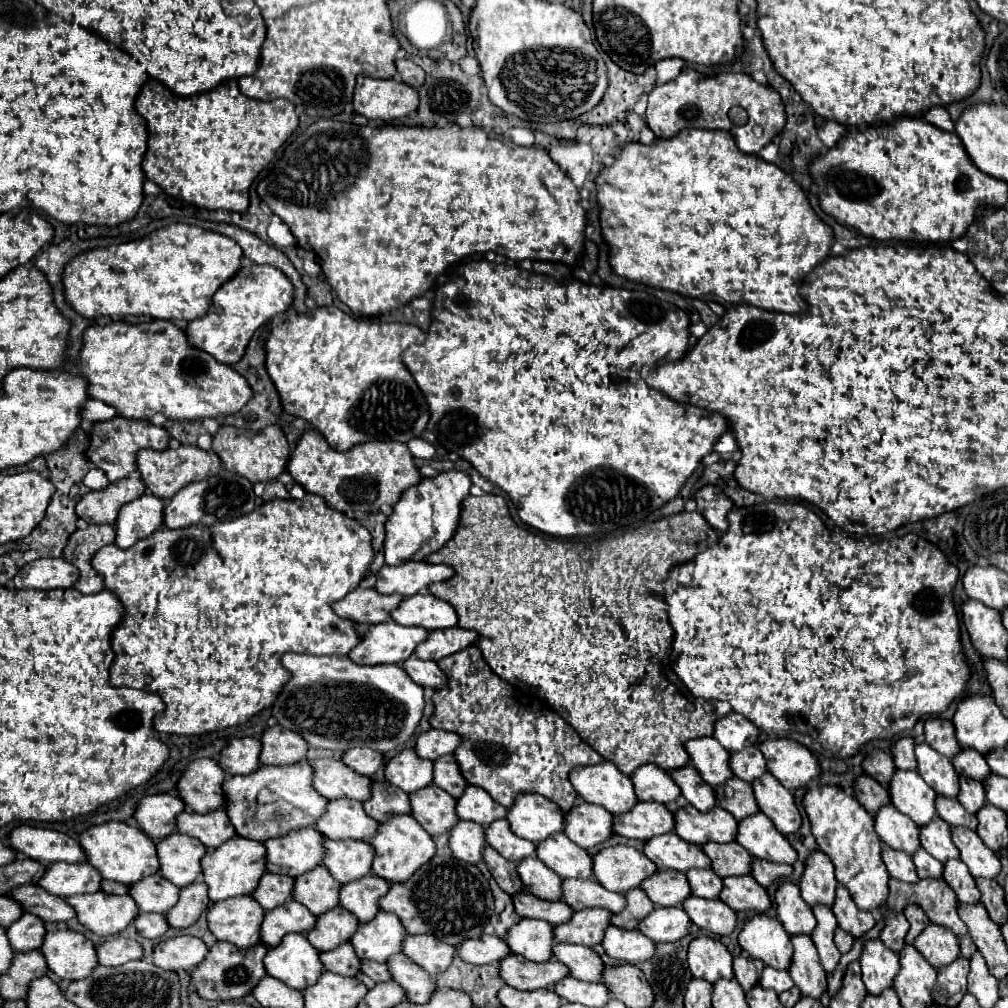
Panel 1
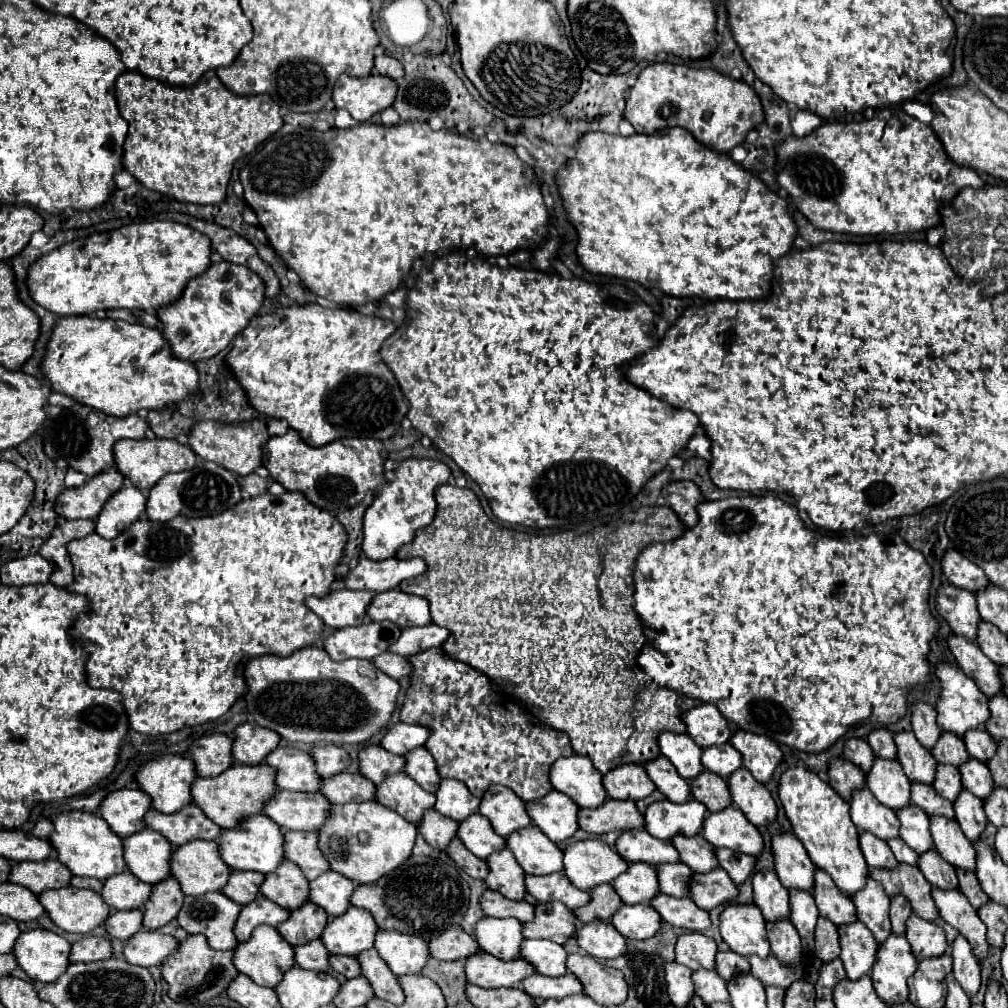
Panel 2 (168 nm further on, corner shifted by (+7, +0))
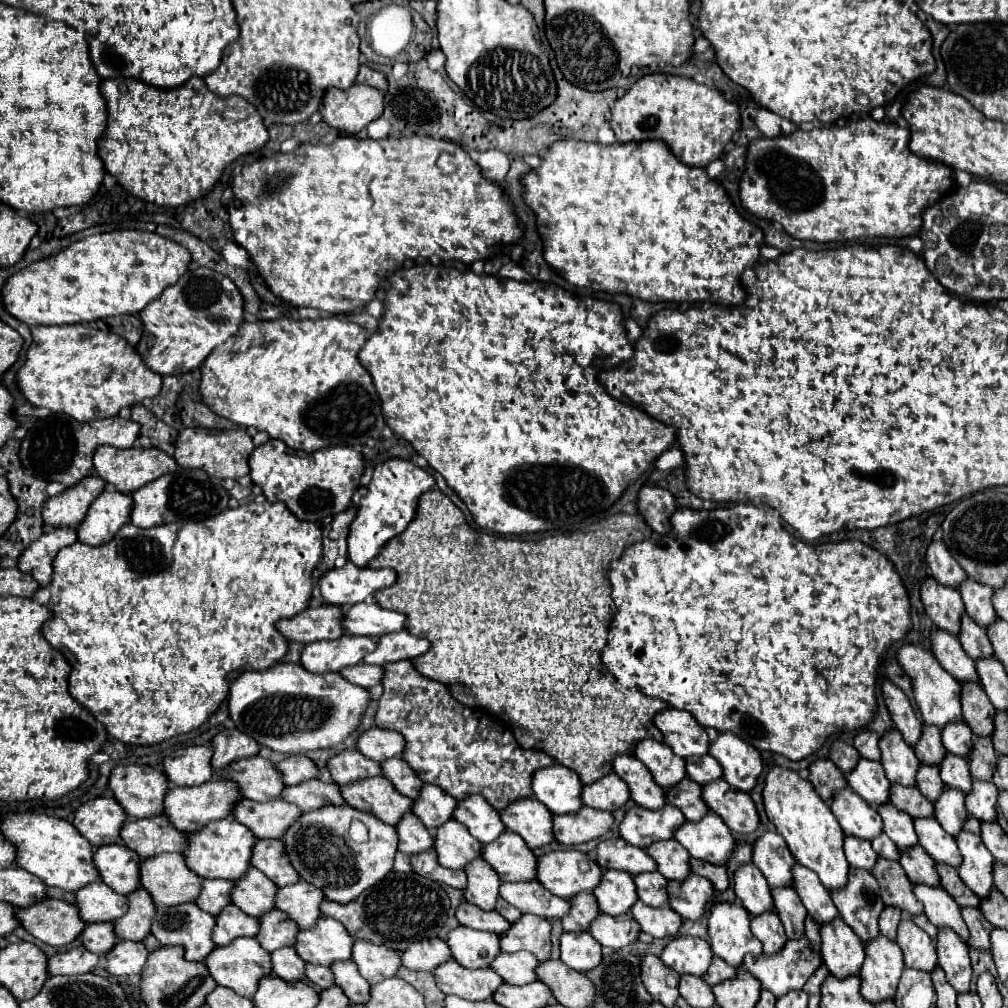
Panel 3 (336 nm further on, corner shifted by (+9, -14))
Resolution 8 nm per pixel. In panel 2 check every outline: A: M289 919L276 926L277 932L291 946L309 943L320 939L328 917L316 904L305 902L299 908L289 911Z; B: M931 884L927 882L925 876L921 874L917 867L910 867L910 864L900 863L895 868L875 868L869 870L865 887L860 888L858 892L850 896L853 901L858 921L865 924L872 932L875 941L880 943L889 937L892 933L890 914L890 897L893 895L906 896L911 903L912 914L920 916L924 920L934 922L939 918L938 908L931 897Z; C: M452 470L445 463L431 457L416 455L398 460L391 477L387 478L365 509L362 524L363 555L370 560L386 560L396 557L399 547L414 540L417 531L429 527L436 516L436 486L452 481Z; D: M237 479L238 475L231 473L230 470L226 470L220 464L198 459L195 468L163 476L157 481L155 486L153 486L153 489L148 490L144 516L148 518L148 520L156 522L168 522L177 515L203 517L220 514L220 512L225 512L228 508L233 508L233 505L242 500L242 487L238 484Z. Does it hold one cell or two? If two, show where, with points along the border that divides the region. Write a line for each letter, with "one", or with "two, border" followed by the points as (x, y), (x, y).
A: one
B: two, border (869, 875), (881, 886), (890, 896)
C: one
D: one

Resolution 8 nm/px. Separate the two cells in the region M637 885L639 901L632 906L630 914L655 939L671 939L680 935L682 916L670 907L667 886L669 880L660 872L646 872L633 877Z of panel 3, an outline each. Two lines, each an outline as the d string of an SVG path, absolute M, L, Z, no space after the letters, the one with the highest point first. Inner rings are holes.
M658 871L637 874L633 877L633 881L637 885L640 902L644 902L652 908L670 906L669 893L667 892L670 881L663 874Z
M638 901L632 906L630 914L642 926L642 932L647 932L655 939L671 939L680 935L683 928L682 916L670 906L652 908L644 902Z

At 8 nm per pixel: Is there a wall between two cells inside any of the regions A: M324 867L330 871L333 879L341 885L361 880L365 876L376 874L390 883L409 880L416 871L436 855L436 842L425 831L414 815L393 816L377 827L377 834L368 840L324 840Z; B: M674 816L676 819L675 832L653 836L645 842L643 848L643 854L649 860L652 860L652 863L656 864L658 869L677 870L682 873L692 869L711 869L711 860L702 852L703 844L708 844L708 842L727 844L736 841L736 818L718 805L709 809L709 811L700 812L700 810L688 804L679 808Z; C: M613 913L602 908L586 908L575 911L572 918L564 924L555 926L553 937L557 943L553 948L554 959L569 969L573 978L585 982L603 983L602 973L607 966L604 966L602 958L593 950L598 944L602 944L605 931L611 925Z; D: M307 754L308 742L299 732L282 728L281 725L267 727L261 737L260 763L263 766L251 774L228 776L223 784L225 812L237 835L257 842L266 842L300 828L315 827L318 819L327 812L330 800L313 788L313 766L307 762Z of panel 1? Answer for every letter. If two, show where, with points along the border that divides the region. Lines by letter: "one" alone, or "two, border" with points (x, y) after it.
A: two, border (368, 841), (374, 850), (374, 857), (371, 863), (371, 871), (373, 873)
B: two, border (675, 832), (679, 837), (691, 843), (696, 843), (700, 847)
C: two, border (557, 943), (576, 943), (588, 945), (592, 948)
D: two, border (305, 760), (283, 765), (263, 765)

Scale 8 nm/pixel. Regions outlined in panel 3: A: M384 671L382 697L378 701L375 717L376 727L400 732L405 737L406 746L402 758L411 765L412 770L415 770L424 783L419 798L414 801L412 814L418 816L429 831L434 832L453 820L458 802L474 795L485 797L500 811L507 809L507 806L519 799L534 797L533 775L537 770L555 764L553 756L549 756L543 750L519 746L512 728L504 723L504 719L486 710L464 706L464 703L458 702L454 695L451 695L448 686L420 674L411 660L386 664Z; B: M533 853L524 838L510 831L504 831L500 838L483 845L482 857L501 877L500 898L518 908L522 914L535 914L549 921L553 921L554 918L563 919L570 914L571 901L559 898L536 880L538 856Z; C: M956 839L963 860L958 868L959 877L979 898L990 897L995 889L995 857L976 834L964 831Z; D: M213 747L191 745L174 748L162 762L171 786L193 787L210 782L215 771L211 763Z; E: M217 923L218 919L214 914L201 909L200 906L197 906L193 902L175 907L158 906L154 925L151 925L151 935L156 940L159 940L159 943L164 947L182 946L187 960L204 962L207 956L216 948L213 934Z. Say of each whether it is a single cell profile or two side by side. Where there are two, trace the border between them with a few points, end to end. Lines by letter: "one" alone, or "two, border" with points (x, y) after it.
A: two, border (424, 783), (438, 785), (458, 801)
B: two, border (535, 880), (518, 882), (502, 882)
C: one
D: one
E: one

